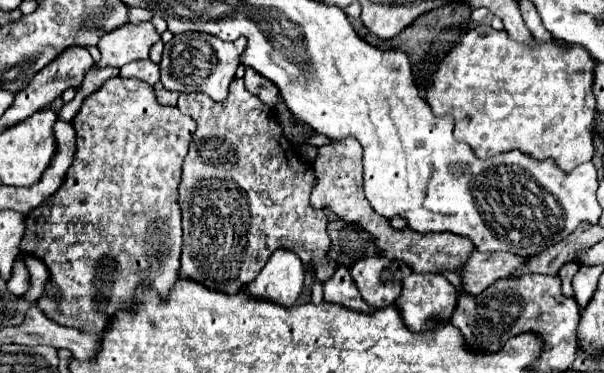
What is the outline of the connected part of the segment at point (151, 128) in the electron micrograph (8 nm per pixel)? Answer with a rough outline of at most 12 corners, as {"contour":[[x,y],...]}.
{"contour":[[109,78],[21,252],[99,334],[135,284],[167,296],[197,124]]}

